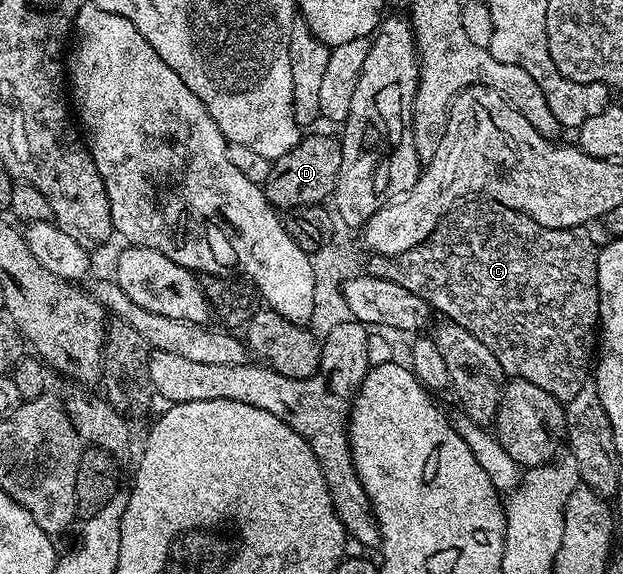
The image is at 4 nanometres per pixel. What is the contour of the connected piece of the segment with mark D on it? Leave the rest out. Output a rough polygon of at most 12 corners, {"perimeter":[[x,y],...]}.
{"perimeter":[[304,135],[261,187],[277,210],[323,204],[340,137]]}

